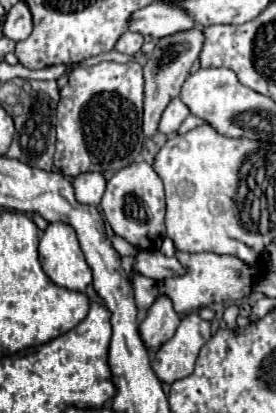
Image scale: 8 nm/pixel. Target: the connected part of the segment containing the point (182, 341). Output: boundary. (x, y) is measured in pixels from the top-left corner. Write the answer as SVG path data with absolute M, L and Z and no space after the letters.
M197 312L181 318L175 336L151 356L155 376L165 384L187 378L187 374L195 368L195 358L207 338L211 338L211 326L207 320L199 318Z

